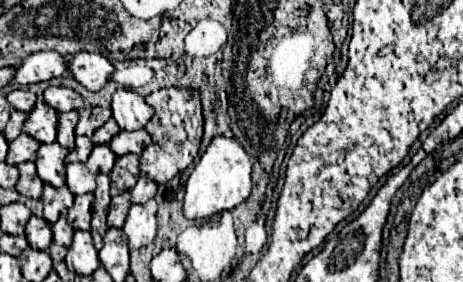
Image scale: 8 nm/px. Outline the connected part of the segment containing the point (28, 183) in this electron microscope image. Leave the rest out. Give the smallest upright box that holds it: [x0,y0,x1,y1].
[16,163,44,199]

